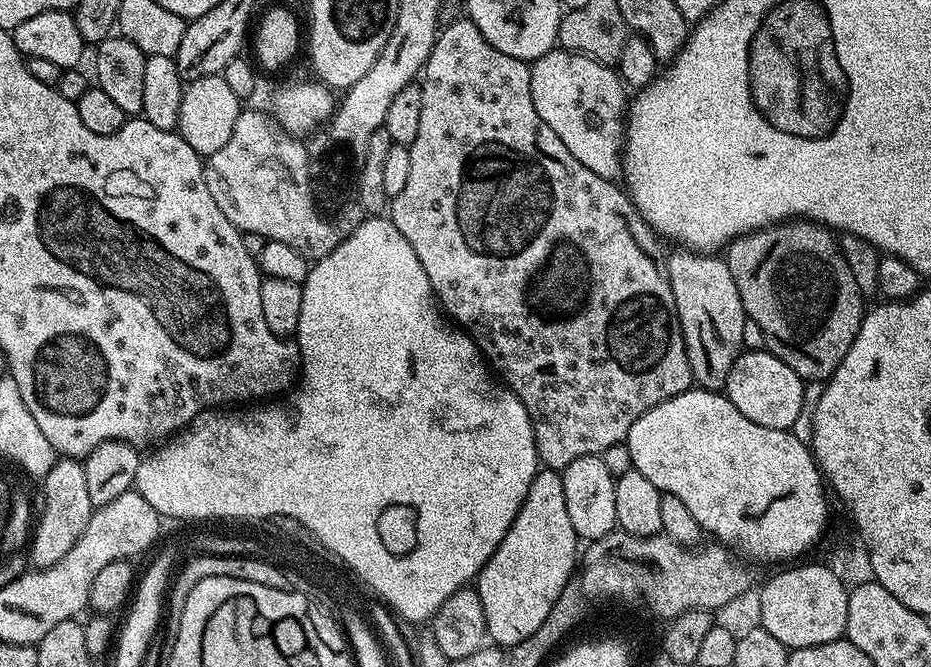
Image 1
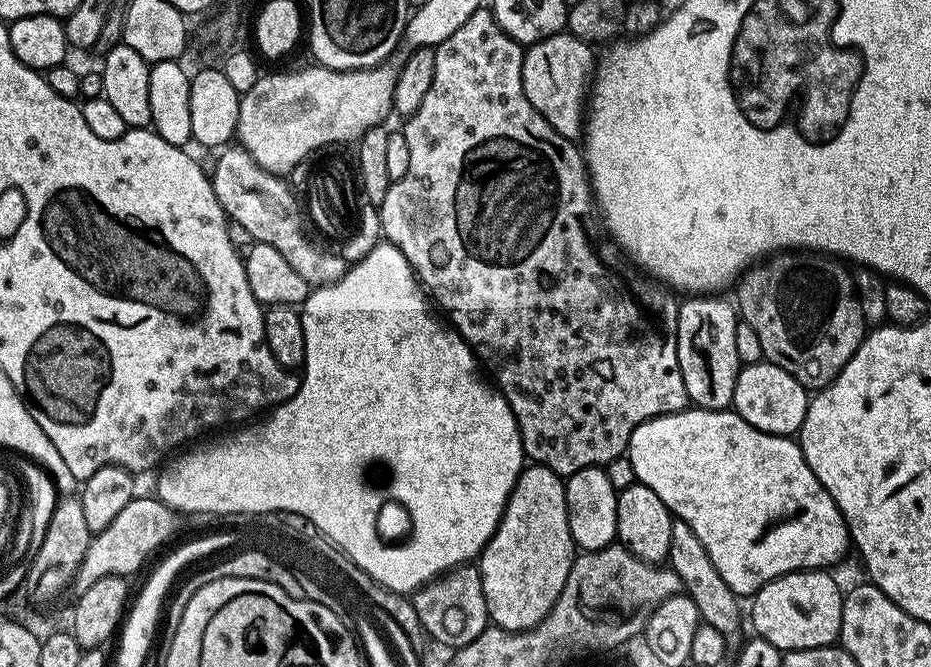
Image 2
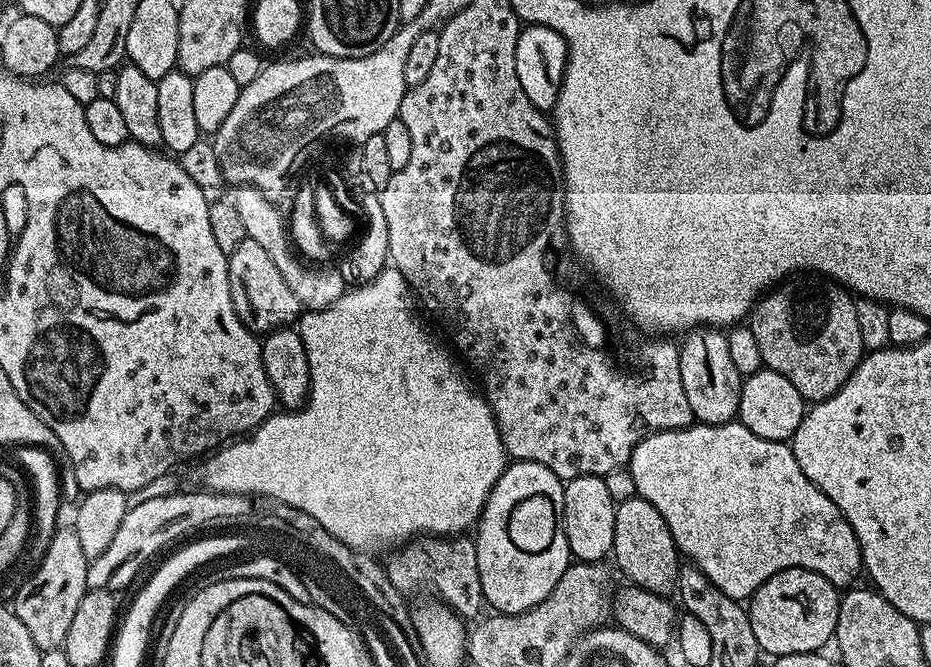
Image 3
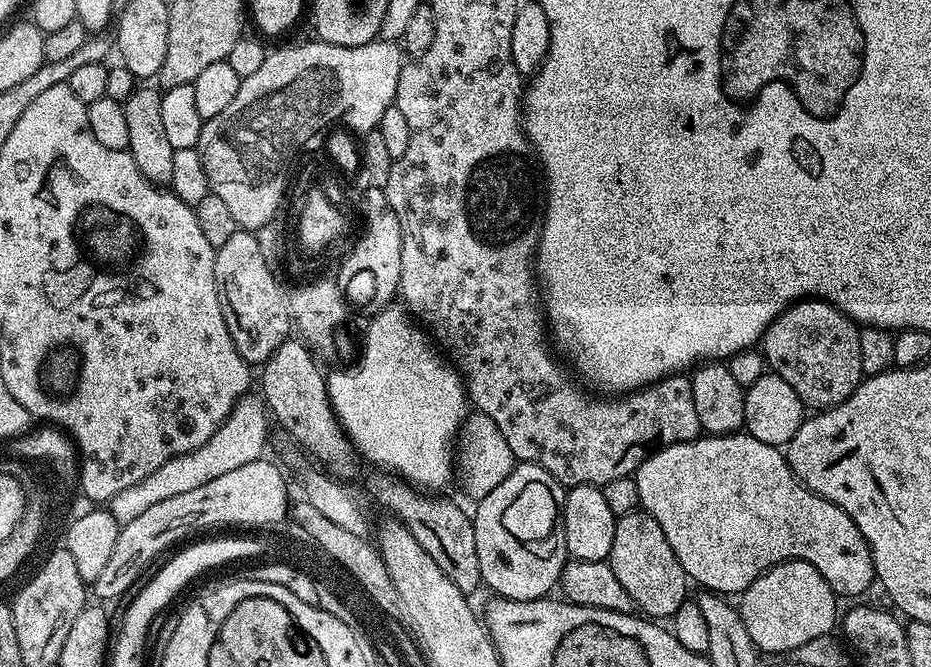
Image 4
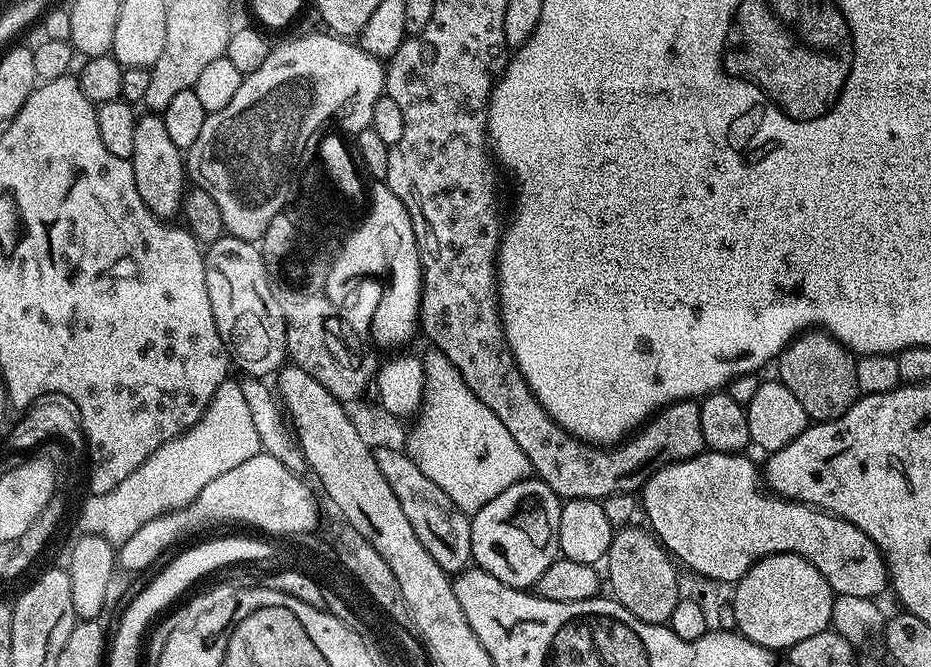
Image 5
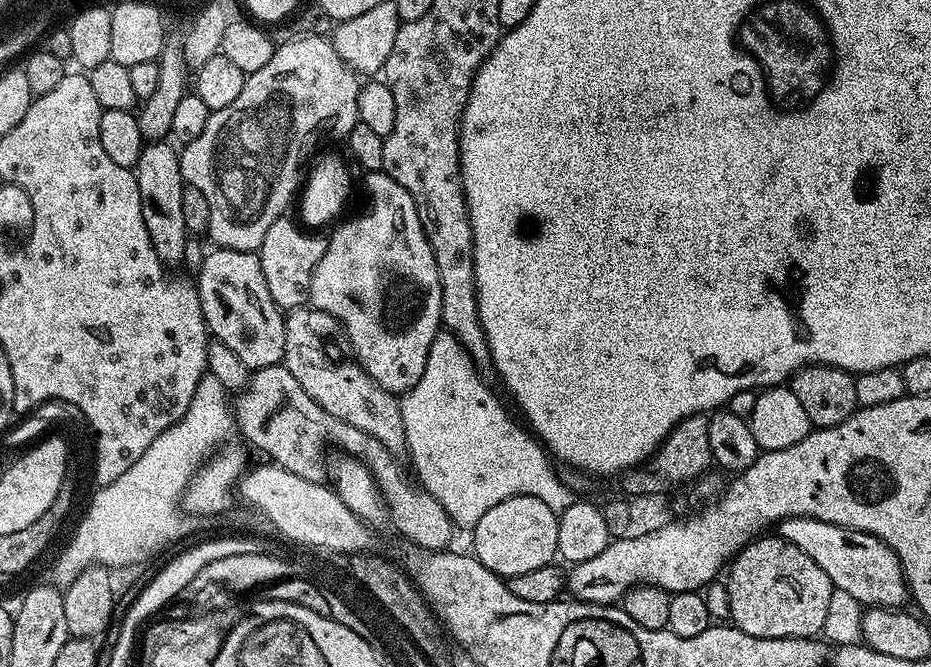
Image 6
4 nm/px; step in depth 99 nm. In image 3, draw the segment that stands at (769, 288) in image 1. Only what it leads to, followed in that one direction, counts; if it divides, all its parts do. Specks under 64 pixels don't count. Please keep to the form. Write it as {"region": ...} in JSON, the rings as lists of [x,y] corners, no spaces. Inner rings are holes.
{"region":[[[789,278],[767,291],[750,313],[750,327],[758,342],[764,367],[782,374],[806,402],[830,398],[854,374],[866,355],[862,333],[858,331],[856,300],[843,284],[827,278]]]}

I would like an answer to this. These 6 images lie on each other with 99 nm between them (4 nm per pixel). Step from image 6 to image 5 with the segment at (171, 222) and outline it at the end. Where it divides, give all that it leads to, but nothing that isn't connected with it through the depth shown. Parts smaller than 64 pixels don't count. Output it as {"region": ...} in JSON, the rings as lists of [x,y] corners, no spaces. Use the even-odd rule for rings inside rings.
{"region":[[[137,115],[134,126],[134,154],[131,161],[134,186],[138,186],[138,194],[142,194],[142,202],[146,202],[149,210],[160,220],[171,221],[179,217],[186,191],[186,156],[178,146],[174,146],[174,141],[166,130],[163,115]]]}

